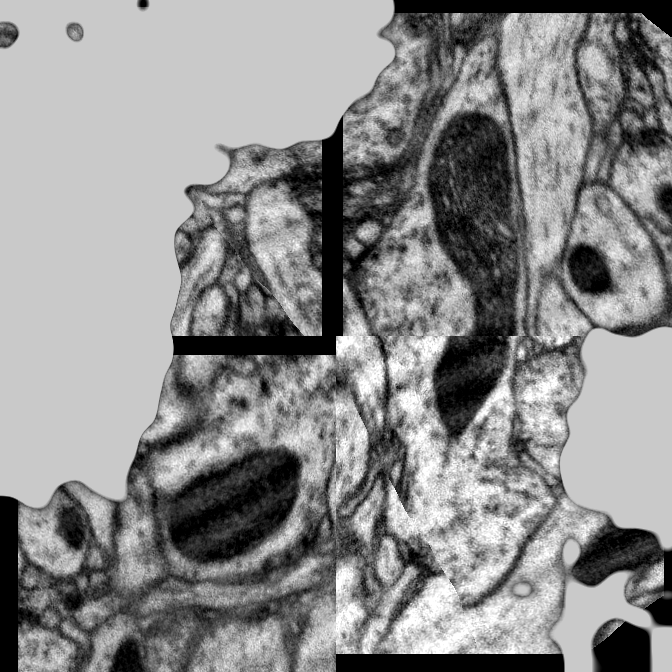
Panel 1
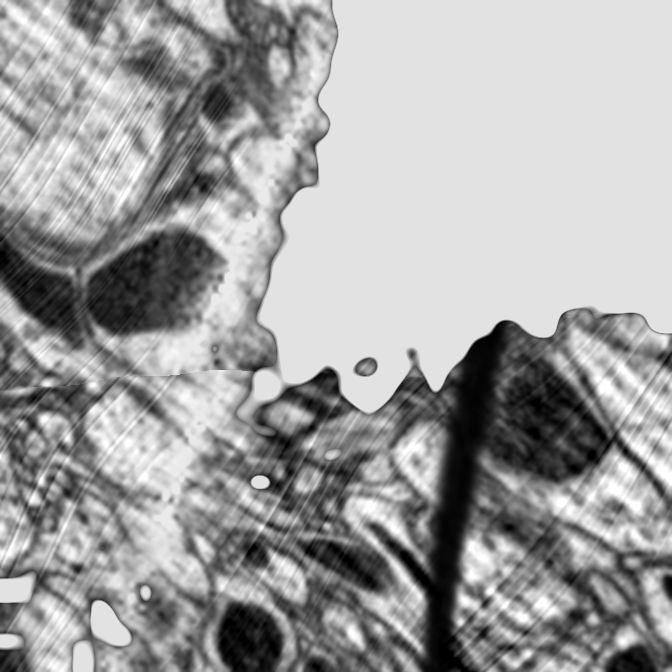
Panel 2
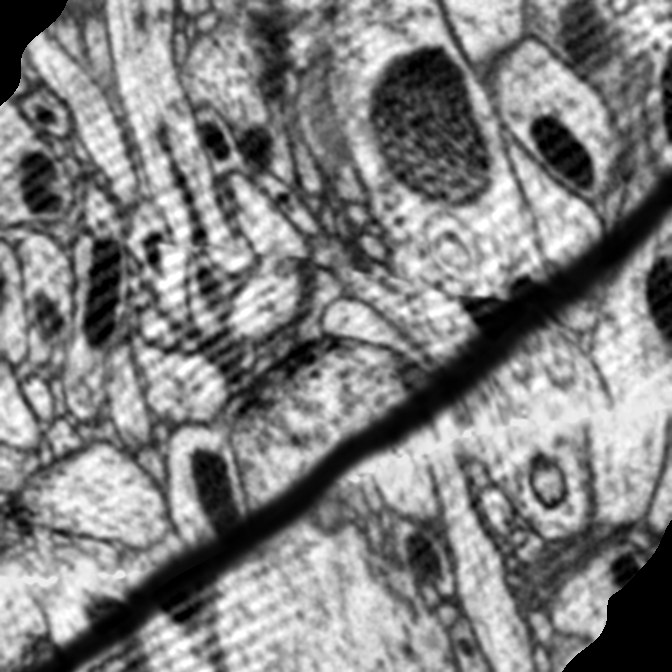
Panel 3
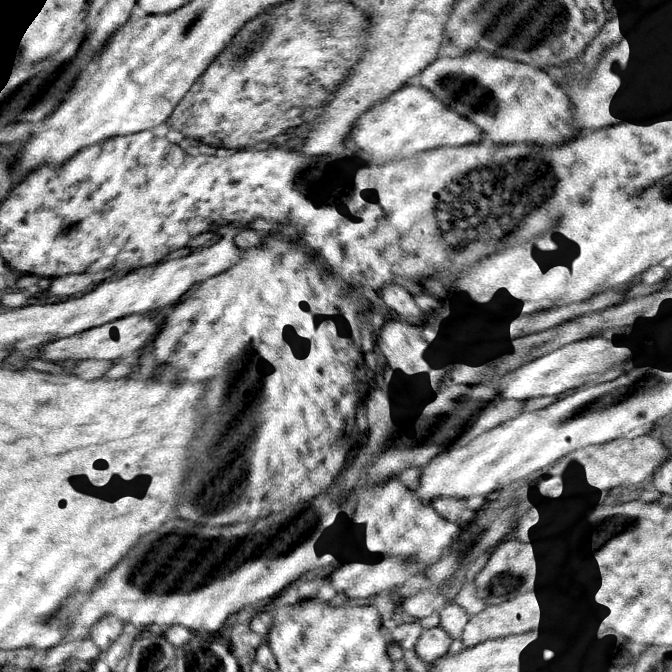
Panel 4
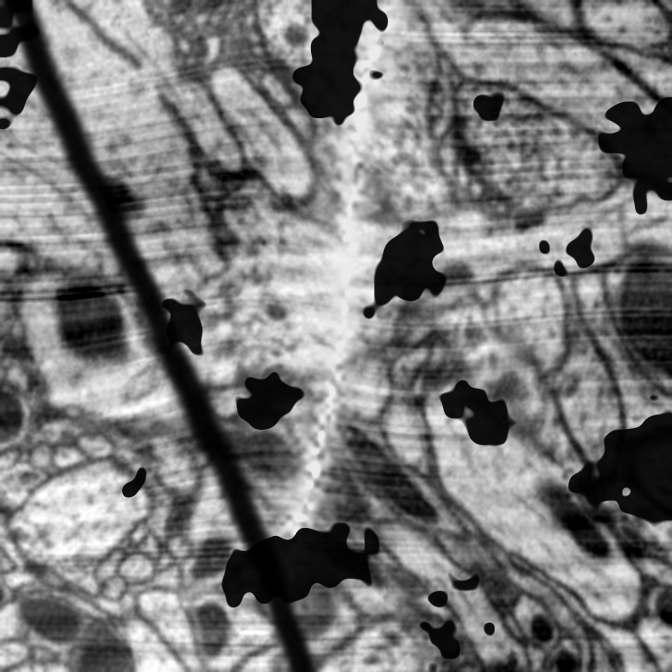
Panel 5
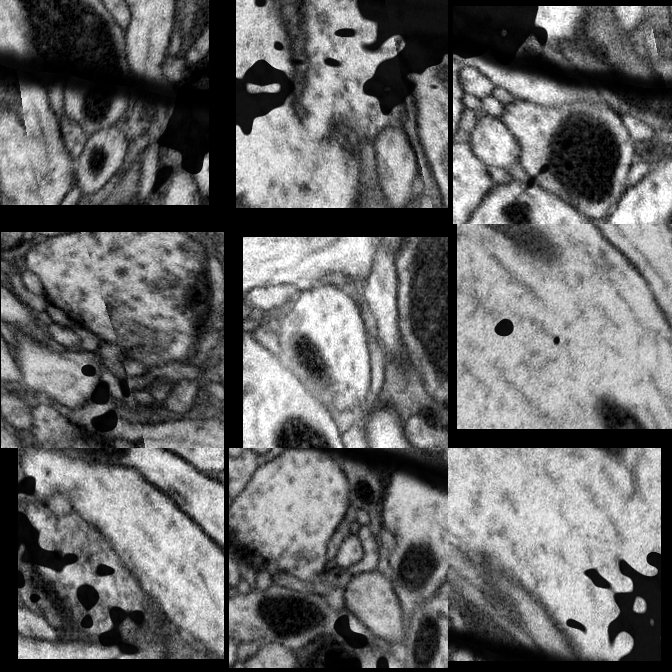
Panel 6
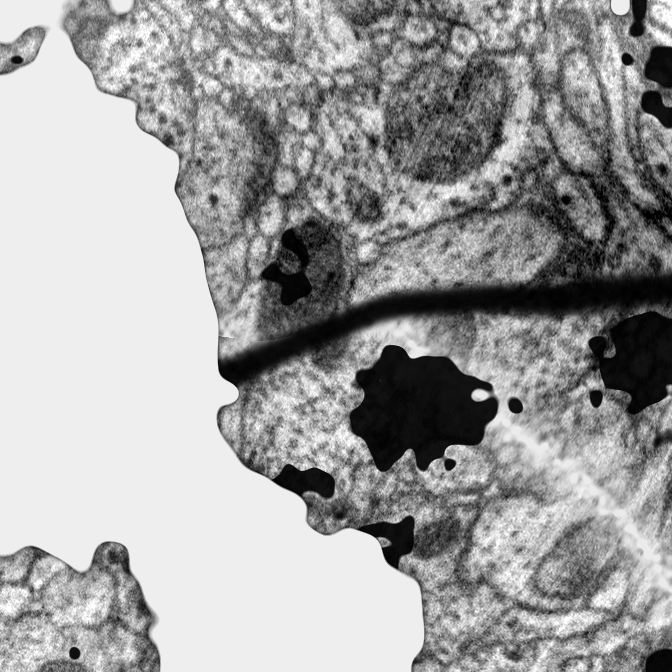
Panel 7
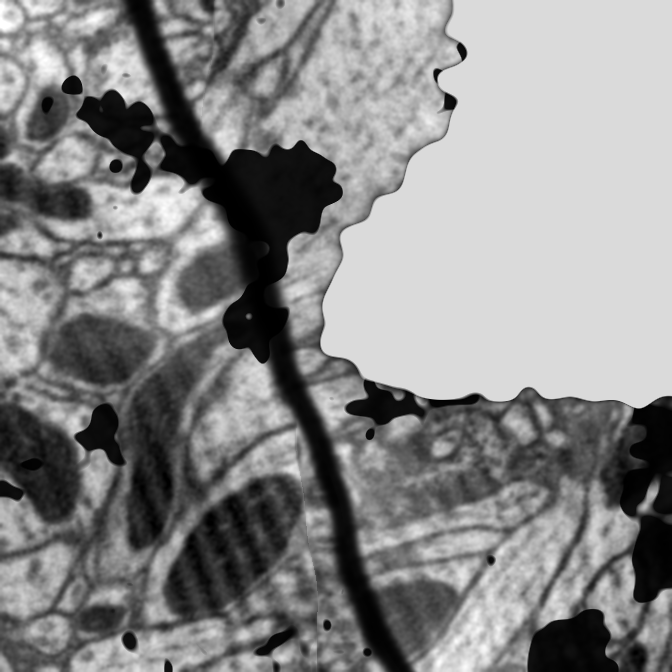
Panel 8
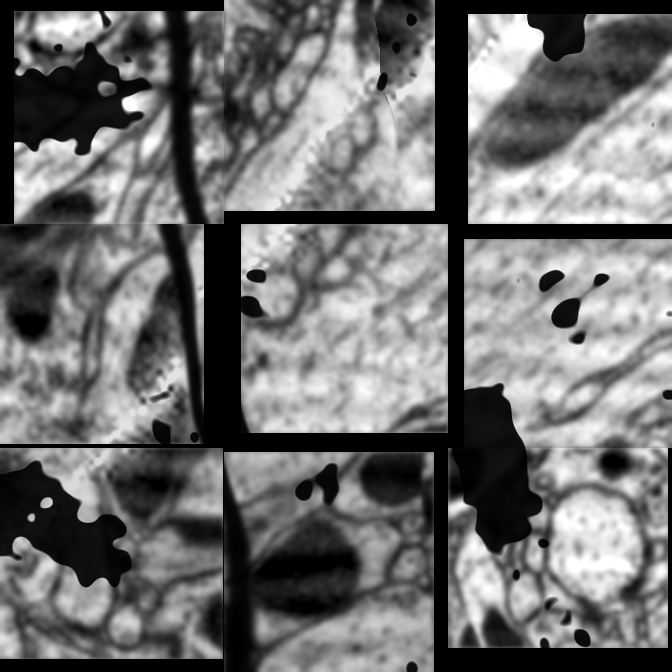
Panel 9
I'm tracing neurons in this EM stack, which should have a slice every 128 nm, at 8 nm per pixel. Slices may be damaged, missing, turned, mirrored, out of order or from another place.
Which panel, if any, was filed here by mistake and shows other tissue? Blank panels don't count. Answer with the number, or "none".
7

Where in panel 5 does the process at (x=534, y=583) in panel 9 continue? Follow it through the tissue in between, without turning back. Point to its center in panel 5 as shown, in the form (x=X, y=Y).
(x=165, y=610)

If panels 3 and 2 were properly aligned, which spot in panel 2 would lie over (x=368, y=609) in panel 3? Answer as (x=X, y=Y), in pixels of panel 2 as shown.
(x=142, y=135)

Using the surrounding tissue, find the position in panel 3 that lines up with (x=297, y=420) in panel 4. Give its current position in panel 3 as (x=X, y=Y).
(x=298, y=469)

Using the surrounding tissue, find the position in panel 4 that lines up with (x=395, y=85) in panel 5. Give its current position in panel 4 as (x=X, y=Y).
(x=150, y=173)

